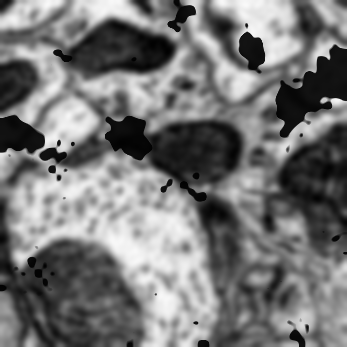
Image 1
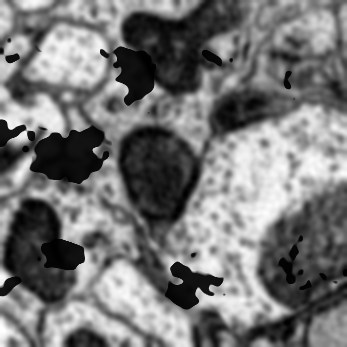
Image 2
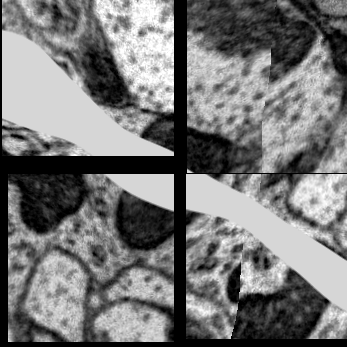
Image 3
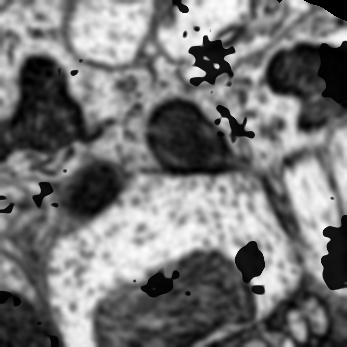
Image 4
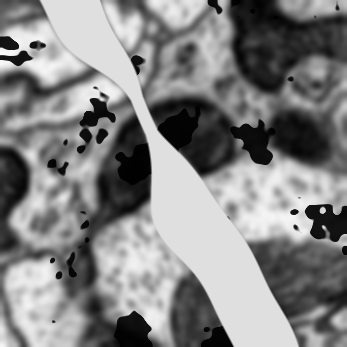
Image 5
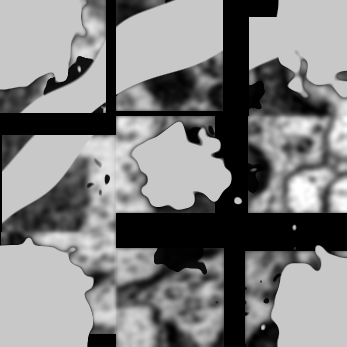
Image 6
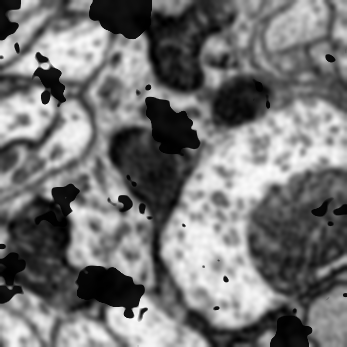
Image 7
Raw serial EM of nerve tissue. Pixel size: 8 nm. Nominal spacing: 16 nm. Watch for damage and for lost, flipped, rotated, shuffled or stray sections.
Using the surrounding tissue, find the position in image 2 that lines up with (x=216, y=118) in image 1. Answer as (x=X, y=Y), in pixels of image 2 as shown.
(x=114, y=155)

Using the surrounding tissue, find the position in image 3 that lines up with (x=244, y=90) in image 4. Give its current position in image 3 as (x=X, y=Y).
(x=211, y=259)

